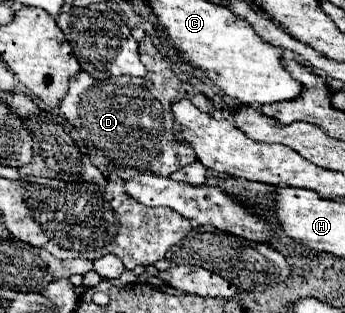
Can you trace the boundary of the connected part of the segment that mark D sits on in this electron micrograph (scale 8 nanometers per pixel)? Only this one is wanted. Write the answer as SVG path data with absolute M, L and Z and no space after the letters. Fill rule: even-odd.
M143 37L143 41L139 43L139 53L141 53L141 61L143 61L143 65L147 69L147 75L143 79L137 79L137 77L111 77L111 79L99 81L99 79L93 79L89 73L81 71L75 77L71 77L69 93L61 101L59 109L61 109L63 117L79 131L81 139L85 141L85 145L89 149L91 163L97 169L101 169L103 173L115 173L121 179L129 179L135 173L149 173L149 175L169 177L175 169L181 169L185 165L193 163L195 161L195 151L191 151L189 145L179 145L179 141L175 141L173 127L167 129L167 121L173 121L173 117L171 117L171 111L167 111L167 107L163 107L163 105L171 103L171 101L188 99L205 113L210 113L214 110L214 107L204 94L192 85L177 79L177 75L169 69L169 63L159 55L155 45L151 43L151 37ZM153 95L163 95L163 101L161 101L163 109L159 109L159 105L151 105Z

